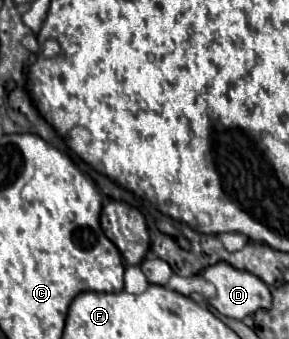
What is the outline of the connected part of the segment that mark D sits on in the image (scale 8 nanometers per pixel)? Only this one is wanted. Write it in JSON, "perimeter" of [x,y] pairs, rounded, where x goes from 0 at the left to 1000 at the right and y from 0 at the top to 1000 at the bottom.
{"perimeter":[[[758,773],[730,791],[709,791],[696,820],[744,838],[751,873],[730,885],[730,897],[772,932],[841,944],[848,932],[938,909],[938,855],[862,802],[827,802],[792,779]]]}

